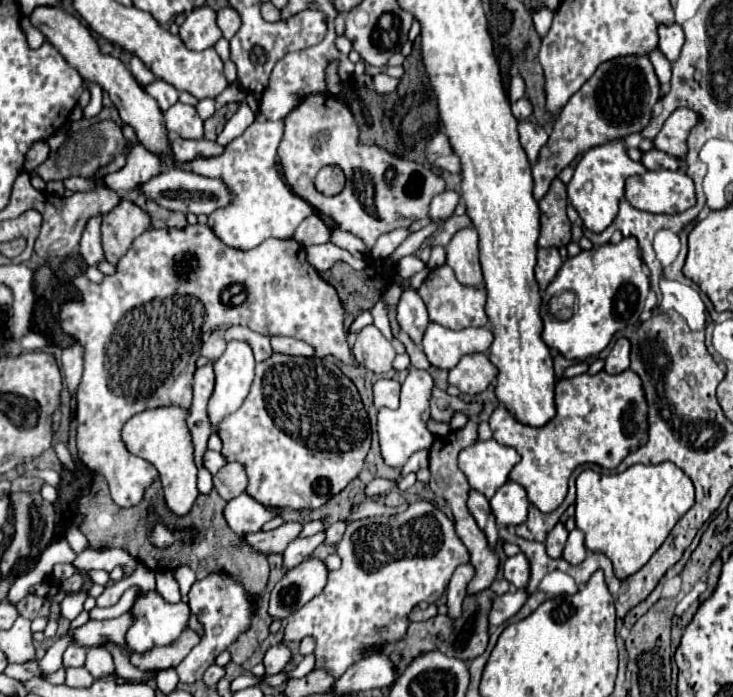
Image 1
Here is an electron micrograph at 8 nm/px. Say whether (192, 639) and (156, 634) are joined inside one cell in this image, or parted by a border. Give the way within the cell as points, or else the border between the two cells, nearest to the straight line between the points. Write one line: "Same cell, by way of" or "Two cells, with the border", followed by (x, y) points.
Two cells, with the border (127, 654), (133, 652), (145, 653), (154, 647), (171, 644), (173, 640), (179, 638), (181, 632), (188, 625)

